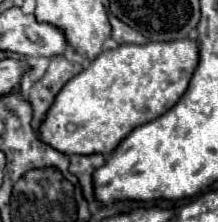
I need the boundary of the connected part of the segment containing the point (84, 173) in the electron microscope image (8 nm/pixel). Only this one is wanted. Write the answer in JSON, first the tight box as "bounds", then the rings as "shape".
{"bounds":[69,154,105,204],"shape":[[[91,154],[91,156],[69,156],[71,160],[71,174],[75,174],[79,178],[79,184],[83,188],[85,198],[89,200],[89,204],[95,202],[95,190],[93,190],[93,172],[97,168],[101,168],[105,164],[105,156],[103,154]]]}

